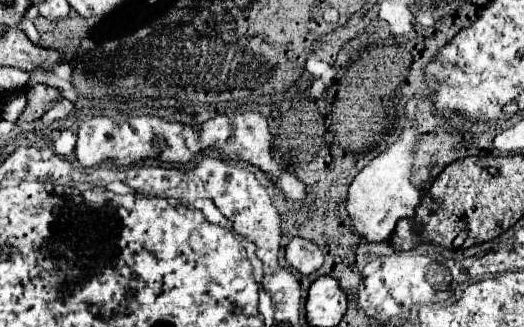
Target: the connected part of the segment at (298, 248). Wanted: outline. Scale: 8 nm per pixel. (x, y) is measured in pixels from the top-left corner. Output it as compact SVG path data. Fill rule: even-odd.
M292 238L292 242L286 246L286 262L292 268L296 268L300 274L310 276L322 266L324 254L310 240L306 240L306 238Z

